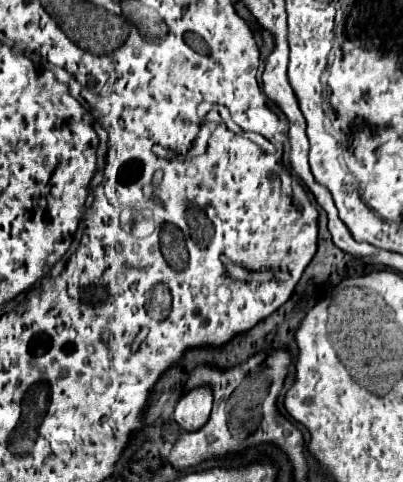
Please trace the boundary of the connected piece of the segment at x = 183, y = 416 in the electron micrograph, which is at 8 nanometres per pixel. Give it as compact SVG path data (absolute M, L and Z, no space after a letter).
M207 386L195 388L179 400L179 404L175 406L173 418L181 430L195 432L205 426L211 412L211 404L213 404L211 390Z

